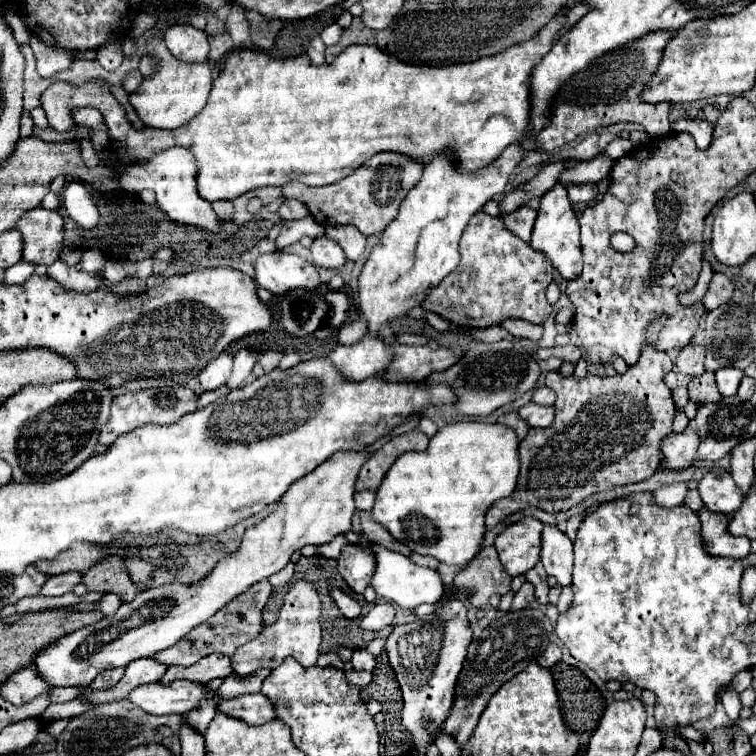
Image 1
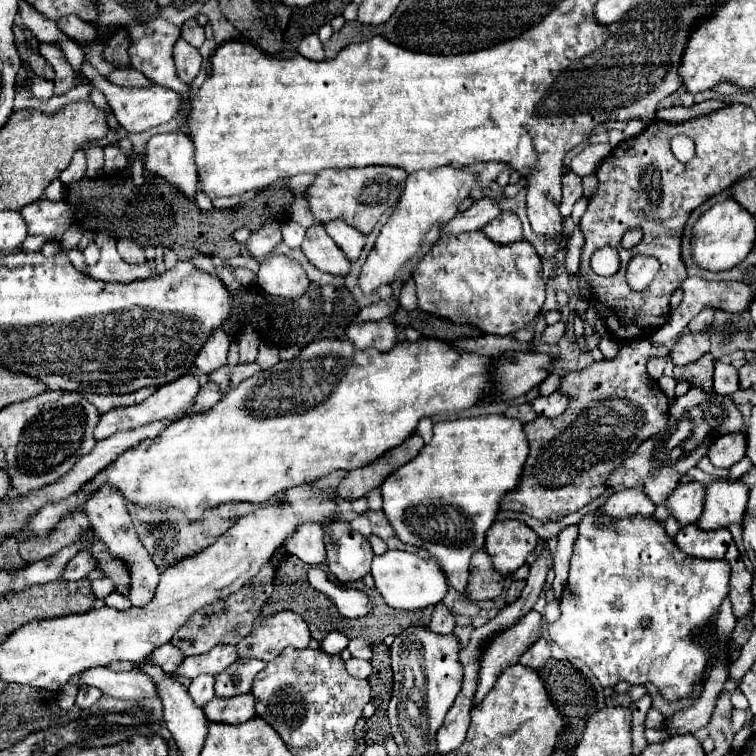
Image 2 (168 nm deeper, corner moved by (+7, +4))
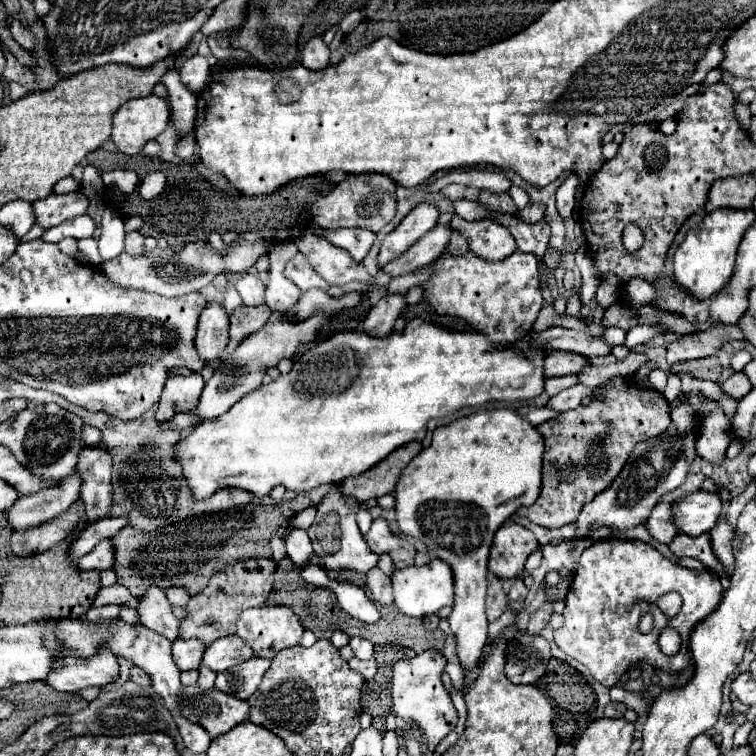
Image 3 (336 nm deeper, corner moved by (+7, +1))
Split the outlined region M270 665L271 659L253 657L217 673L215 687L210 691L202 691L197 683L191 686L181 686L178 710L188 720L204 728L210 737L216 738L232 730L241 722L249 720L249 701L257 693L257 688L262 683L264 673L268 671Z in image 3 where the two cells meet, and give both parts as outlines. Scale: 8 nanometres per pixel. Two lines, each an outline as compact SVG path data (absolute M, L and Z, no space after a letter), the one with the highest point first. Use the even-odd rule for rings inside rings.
M253 657L250 660L241 661L233 667L217 673L215 687L238 697L239 700L250 701L257 693L262 683L264 673L270 668L271 659Z
M197 683L181 686L178 705L181 715L199 724L212 738L249 720L249 701L230 696L218 687L202 691Z

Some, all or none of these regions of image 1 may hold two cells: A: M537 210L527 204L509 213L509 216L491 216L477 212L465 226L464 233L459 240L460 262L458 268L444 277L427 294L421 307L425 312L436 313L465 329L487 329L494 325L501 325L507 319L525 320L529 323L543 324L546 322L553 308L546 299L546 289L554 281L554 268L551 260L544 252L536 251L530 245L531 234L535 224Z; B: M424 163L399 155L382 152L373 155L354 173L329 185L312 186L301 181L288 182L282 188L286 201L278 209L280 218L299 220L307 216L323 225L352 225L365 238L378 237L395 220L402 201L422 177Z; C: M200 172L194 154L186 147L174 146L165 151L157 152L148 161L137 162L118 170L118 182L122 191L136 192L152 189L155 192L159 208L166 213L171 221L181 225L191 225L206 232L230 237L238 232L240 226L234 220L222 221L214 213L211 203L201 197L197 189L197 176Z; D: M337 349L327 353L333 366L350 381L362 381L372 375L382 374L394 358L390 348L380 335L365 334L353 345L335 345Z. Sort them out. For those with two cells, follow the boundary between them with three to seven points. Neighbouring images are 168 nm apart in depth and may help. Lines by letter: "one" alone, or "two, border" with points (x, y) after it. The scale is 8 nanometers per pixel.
A: two, border (502, 216), (503, 224), (510, 232), (529, 242)
B: two, border (286, 198), (299, 200), (305, 206), (309, 215)
C: one
D: one

